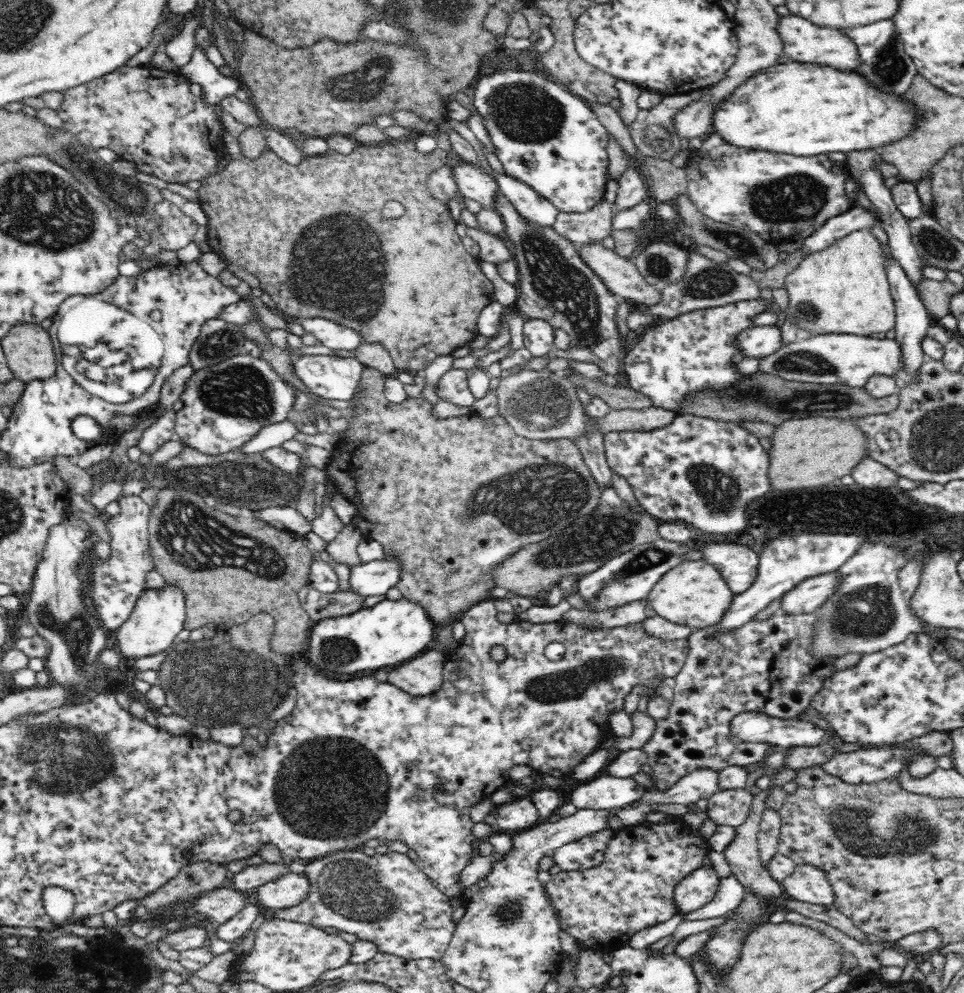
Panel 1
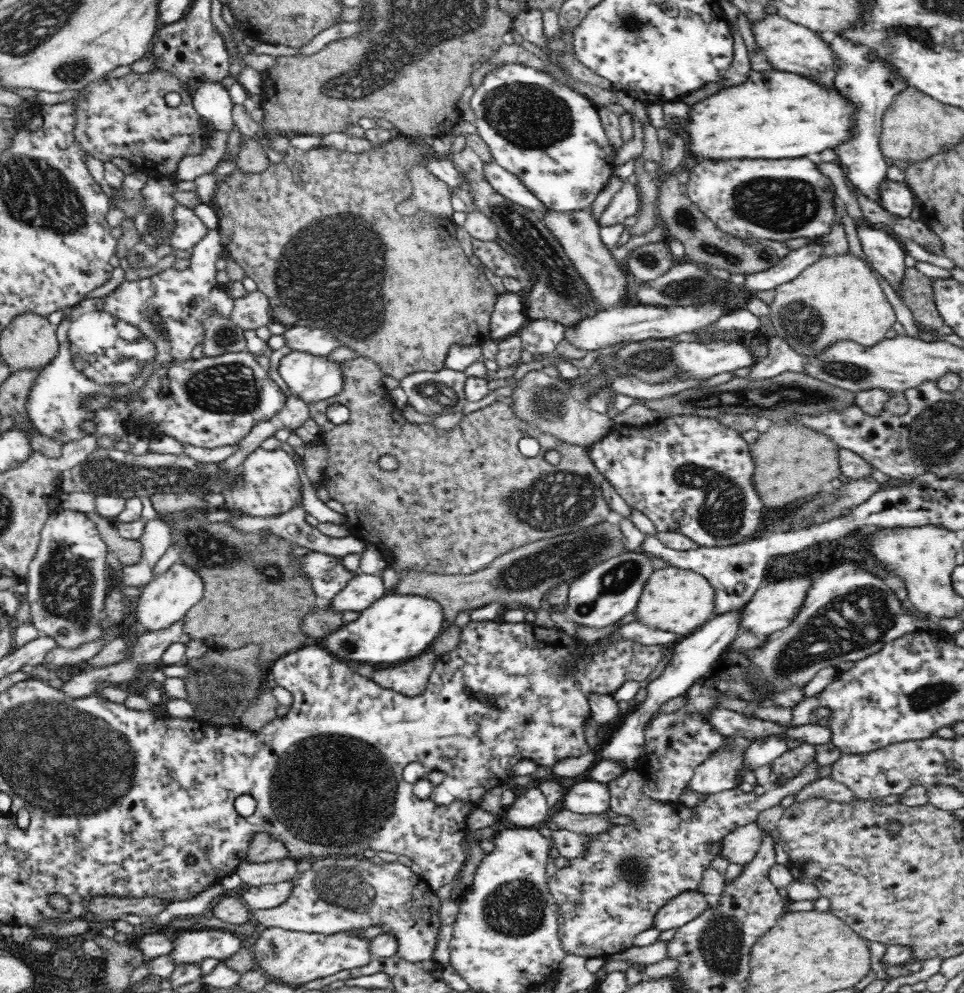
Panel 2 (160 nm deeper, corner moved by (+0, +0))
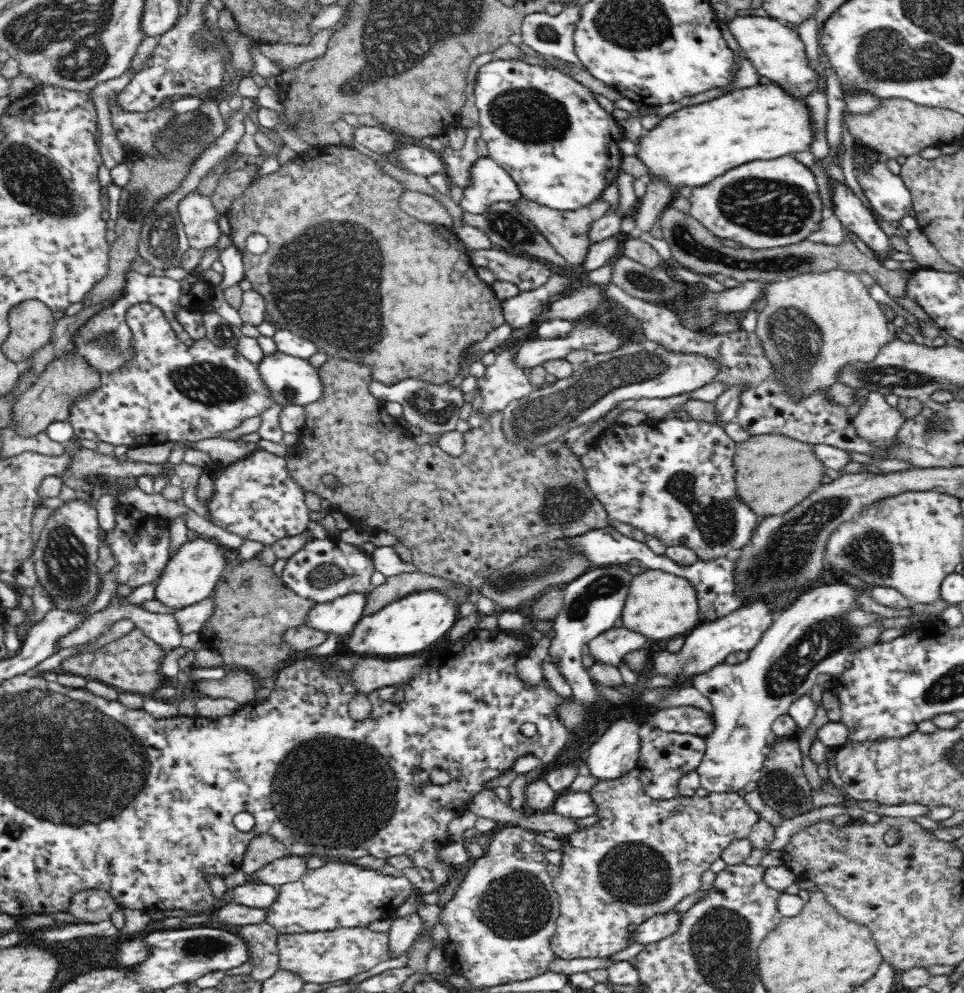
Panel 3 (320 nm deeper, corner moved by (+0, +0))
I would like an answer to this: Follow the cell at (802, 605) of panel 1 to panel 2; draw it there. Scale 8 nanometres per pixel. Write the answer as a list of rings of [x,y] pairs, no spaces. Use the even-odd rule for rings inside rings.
[[[805,576],[776,583],[763,583],[745,606],[740,609],[741,630],[751,632],[757,638],[764,641],[776,631],[788,626],[796,618],[798,608],[804,602],[806,590],[810,588],[812,582],[813,577]]]

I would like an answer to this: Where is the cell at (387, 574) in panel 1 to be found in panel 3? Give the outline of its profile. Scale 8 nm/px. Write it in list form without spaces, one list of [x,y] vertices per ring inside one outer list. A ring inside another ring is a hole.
[[[352,593],[330,603],[316,603],[308,610],[304,625],[338,637],[348,635],[362,618],[366,596],[366,593]]]

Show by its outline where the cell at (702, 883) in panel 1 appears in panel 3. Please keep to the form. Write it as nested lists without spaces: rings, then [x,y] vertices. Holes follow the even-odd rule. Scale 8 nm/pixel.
[[[674,909],[670,912],[652,916],[631,932],[628,941],[630,941],[630,944],[652,945],[676,932],[676,928],[678,928],[681,921],[680,916],[681,914],[674,912]]]

